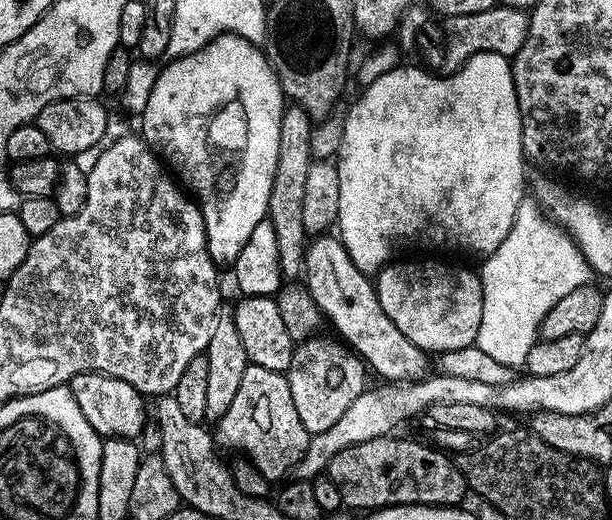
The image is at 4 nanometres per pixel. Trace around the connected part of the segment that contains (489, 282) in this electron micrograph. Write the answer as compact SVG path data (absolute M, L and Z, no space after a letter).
M524 199L520 203L513 227L509 235L505 235L505 243L501 243L501 247L497 247L497 251L493 251L482 265L479 278L483 284L483 306L475 345L481 347L485 355L497 359L497 363L505 363L514 370L526 366L529 351L539 337L539 324L545 315L549 315L549 307L553 307L557 299L569 295L569 291L577 291L577 287L588 284L593 277L590 263L576 247L571 234L559 228L534 199Z

